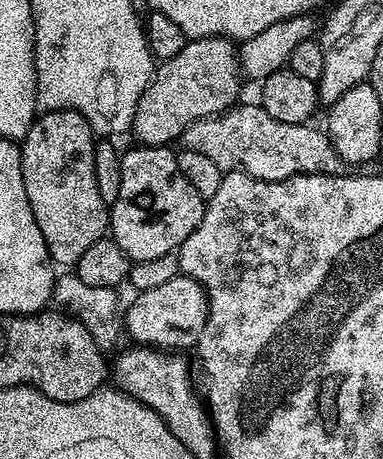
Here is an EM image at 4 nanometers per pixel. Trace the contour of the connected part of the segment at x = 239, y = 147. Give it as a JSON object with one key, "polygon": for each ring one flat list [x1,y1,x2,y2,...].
{"polygon":[[236,104,230,110,226,110,224,114,215,114,212,118,202,118,189,124,189,128,185,128,181,139,182,149,201,152,206,158,213,160,213,164,217,164,217,168,221,168,224,172,241,170,249,176,260,178,266,182,285,180,298,174,344,173,345,164,341,160,341,156,337,156,333,144,322,129,314,130,314,125,311,124,301,126,281,124,281,120,273,120,273,116,269,116,269,112,265,112,262,106,258,104,243,105]]}

